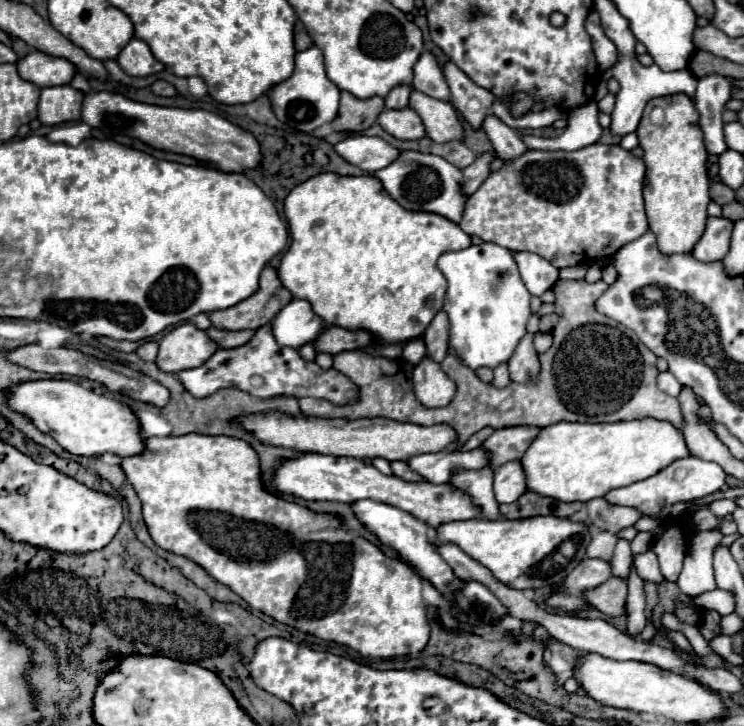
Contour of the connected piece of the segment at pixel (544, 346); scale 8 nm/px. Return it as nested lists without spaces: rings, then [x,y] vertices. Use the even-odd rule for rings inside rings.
[[[537,333],[534,338],[534,347],[537,352],[544,353],[552,345],[551,333]]]

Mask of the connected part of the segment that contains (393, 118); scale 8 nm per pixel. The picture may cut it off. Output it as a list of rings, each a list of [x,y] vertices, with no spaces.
[[[412,108],[384,110],[382,116],[378,116],[378,124],[398,140],[420,140],[426,136],[422,120]]]

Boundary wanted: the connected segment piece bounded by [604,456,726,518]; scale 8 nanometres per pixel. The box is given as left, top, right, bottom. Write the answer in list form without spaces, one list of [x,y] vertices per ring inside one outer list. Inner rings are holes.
[[[690,456],[690,458],[684,458],[684,460],[676,460],[666,470],[662,470],[662,472],[658,472],[658,474],[646,478],[646,480],[634,482],[634,484],[624,486],[624,488],[610,490],[604,498],[610,504],[630,506],[630,508],[636,508],[638,512],[642,512],[644,516],[660,518],[662,508],[672,506],[676,502],[690,502],[690,500],[696,500],[696,498],[704,498],[704,496],[720,490],[724,486],[724,482],[726,482],[726,472],[718,464]]]

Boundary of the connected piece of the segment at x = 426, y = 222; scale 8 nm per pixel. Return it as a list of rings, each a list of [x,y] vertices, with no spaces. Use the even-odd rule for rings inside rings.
[[[324,172],[322,176],[312,176],[310,180],[304,180],[302,184],[294,186],[290,190],[290,194],[284,200],[284,216],[288,220],[288,228],[290,228],[290,248],[284,254],[280,268],[278,268],[278,276],[282,280],[282,284],[292,292],[294,298],[302,298],[308,300],[312,304],[312,310],[330,326],[342,326],[342,328],[364,328],[368,330],[376,340],[384,342],[384,344],[396,344],[396,342],[408,342],[416,336],[420,336],[426,326],[430,324],[430,320],[436,316],[436,312],[442,308],[442,300],[446,294],[446,278],[440,272],[436,260],[444,254],[444,252],[452,252],[452,250],[462,250],[468,248],[472,244],[472,238],[462,232],[462,228],[458,224],[454,224],[452,220],[446,220],[444,216],[432,214],[432,212],[410,212],[406,208],[402,208],[396,200],[392,200],[388,196],[388,192],[382,188],[382,182],[372,176],[338,176],[334,172]]]

